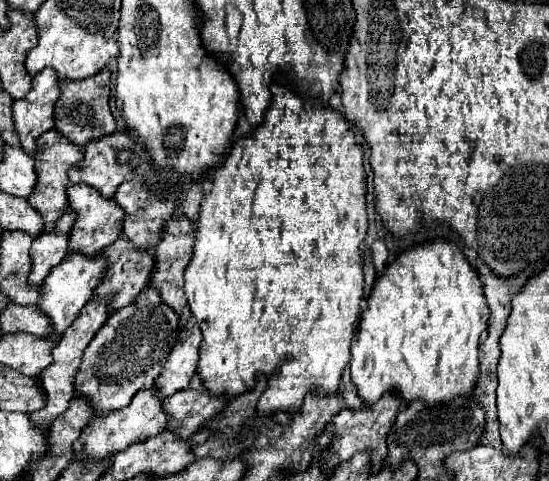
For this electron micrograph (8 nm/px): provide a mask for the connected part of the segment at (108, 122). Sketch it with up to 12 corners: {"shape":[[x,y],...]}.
{"shape":[[110,70],[60,80],[54,130],[78,148],[116,130]]}

